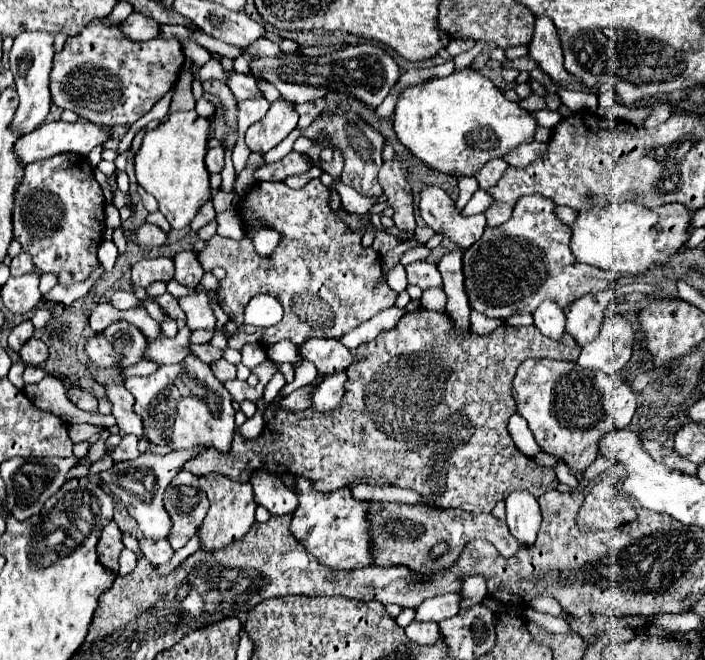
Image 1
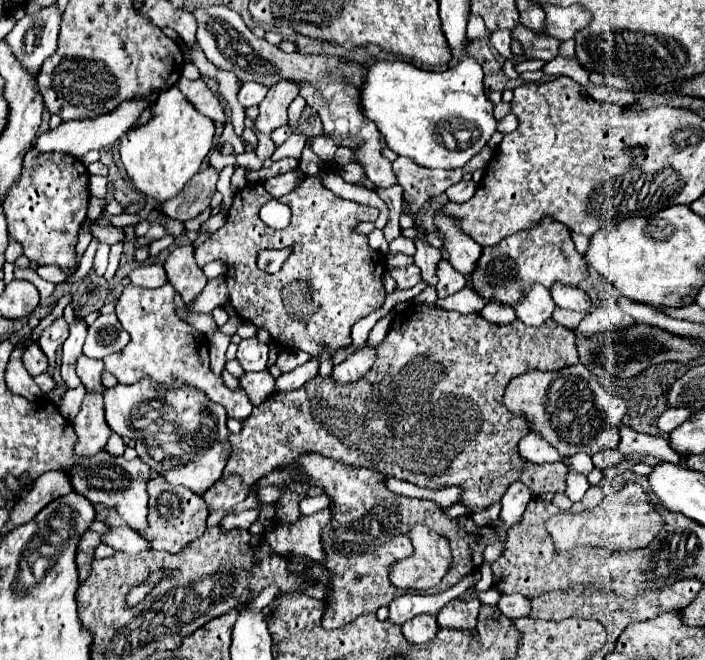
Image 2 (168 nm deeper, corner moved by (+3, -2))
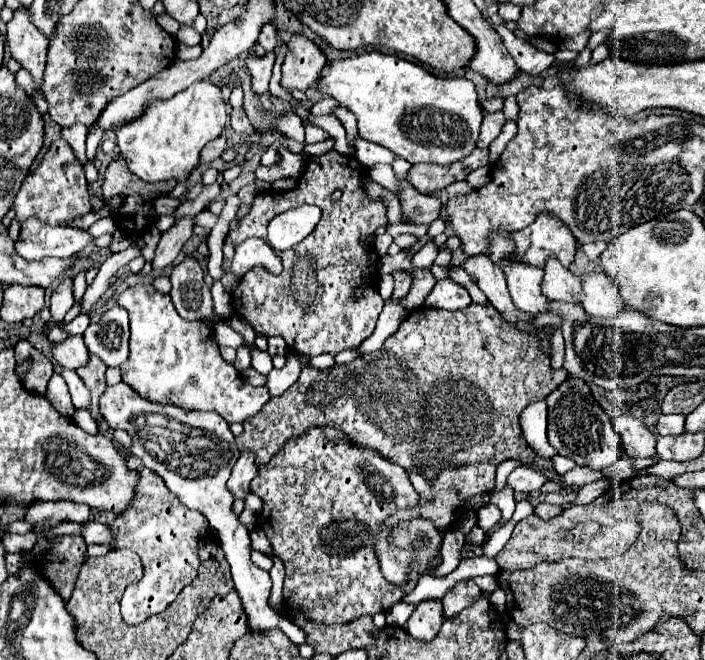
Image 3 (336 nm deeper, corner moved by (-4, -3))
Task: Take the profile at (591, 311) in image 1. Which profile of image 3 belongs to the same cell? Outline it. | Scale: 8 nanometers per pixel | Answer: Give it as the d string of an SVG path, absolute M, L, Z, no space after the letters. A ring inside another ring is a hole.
M550 256L544 264L542 276L542 294L548 300L564 300L564 302L582 302L582 286L580 278L576 278L568 268L564 268L554 256Z

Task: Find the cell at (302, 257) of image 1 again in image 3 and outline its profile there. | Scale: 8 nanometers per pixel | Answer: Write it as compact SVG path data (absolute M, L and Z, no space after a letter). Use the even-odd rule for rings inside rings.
M328 150L322 156L308 156L306 172L300 176L294 190L284 194L276 190L260 192L248 216L226 236L226 240L234 244L250 236L266 238L266 226L276 214L302 204L316 204L322 210L322 218L312 234L300 244L278 252L284 266L282 274L276 276L264 266L254 266L240 278L240 284L232 292L236 314L244 318L258 336L270 338L280 334L292 352L308 356L330 352L336 356L346 348L358 348L374 332L384 300L372 276L372 272L378 270L378 256L362 244L362 238L386 226L388 218L386 204L368 198L364 190L364 172L366 168L356 158L342 156L336 150ZM338 188L342 196L340 200L332 200L332 192ZM356 286L366 288L366 296L360 300L352 300Z

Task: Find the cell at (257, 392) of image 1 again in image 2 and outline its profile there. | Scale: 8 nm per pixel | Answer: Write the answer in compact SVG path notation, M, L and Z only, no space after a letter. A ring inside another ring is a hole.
M219 329L216 330L213 337L209 339L209 355L211 355L211 371L215 371L215 375L223 373L223 365L225 365L225 347L229 347L231 337L223 335Z

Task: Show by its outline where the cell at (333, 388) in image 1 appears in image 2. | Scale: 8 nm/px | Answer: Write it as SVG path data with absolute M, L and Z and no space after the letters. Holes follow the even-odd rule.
M361 347L353 357L343 361L341 365L337 365L333 369L331 377L337 385L351 383L351 381L361 379L371 369L373 363L375 363L375 349L373 347Z

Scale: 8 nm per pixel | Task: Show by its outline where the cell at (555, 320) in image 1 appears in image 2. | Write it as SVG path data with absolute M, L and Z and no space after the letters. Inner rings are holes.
M535 285L527 297L523 297L517 305L517 319L521 319L525 325L541 327L547 319L551 319L555 311L555 301L551 293L543 285Z

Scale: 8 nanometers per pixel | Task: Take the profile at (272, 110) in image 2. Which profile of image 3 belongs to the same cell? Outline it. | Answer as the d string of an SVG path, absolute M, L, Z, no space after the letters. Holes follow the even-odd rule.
M292 34L288 40L288 52L282 64L282 86L286 90L308 90L318 74L326 66L326 56L322 50L310 42L304 34Z

